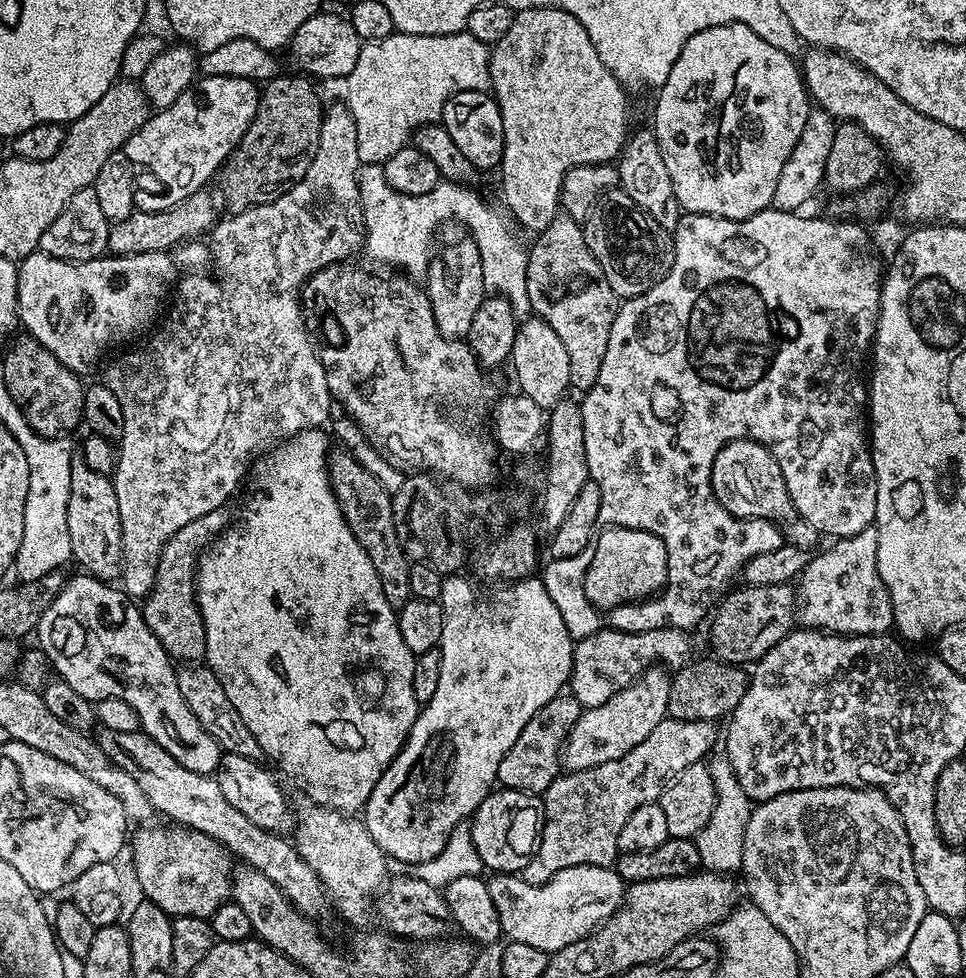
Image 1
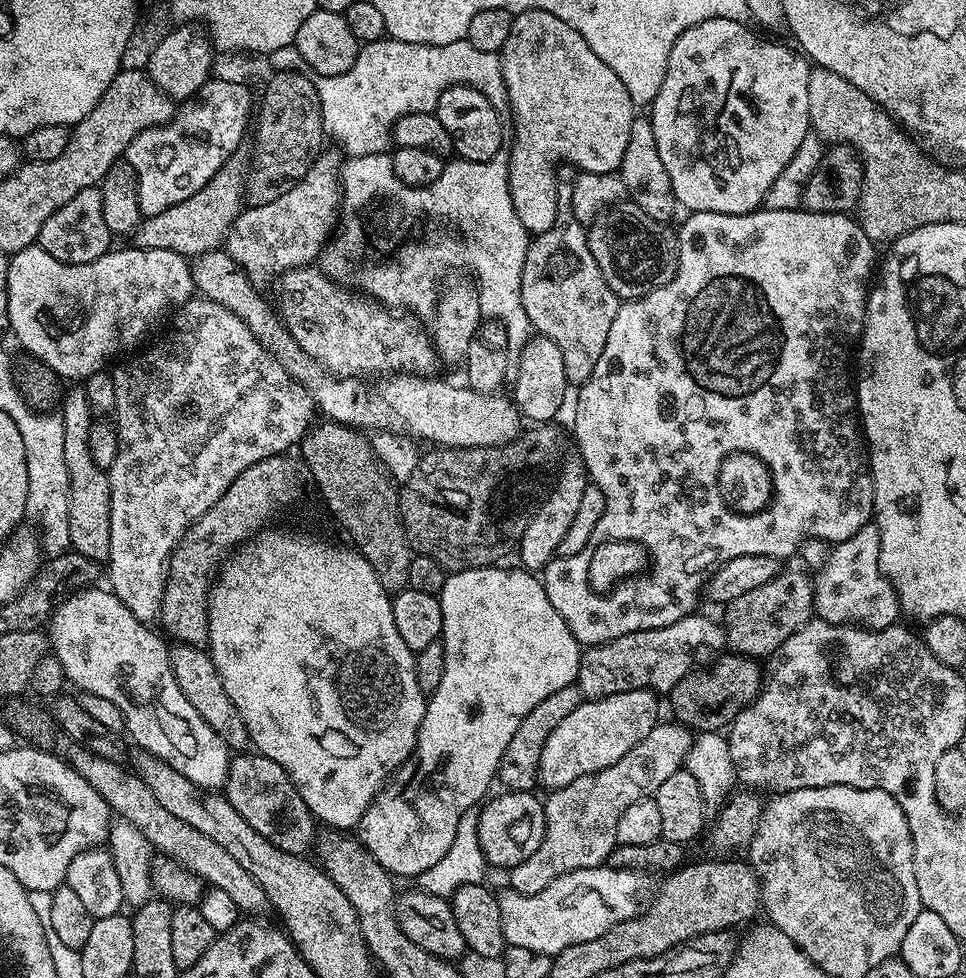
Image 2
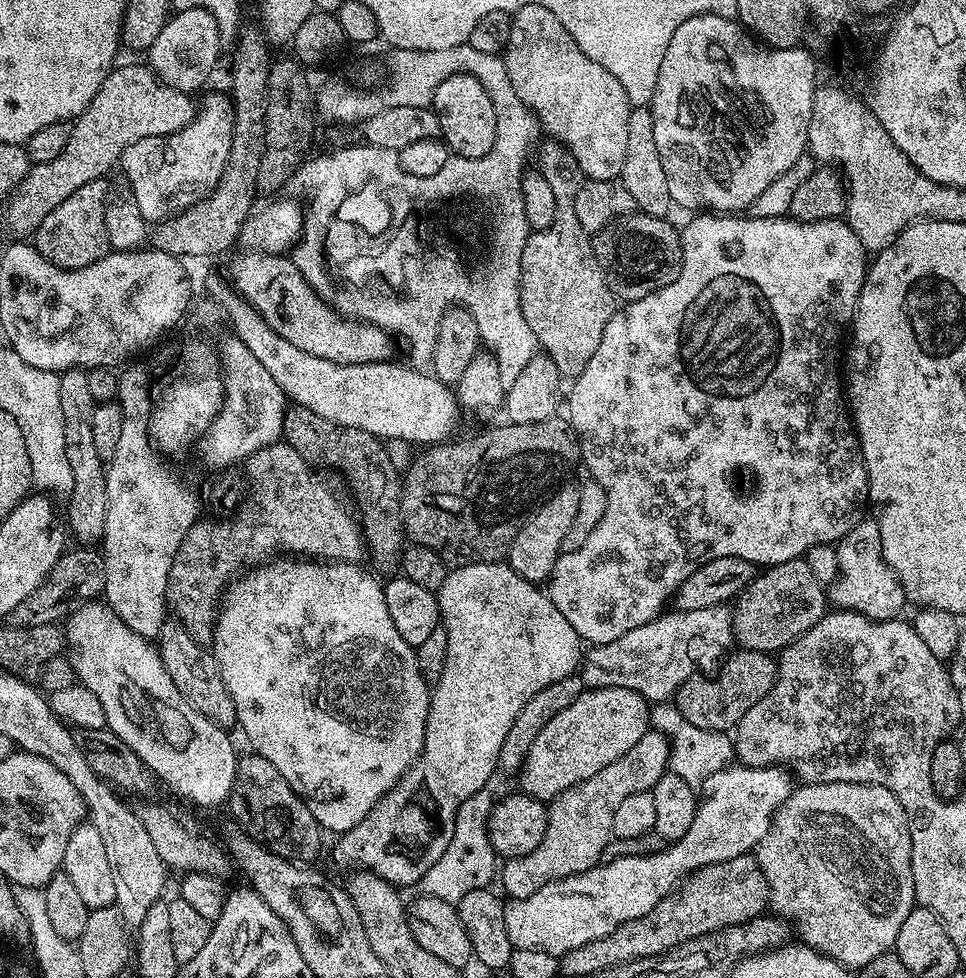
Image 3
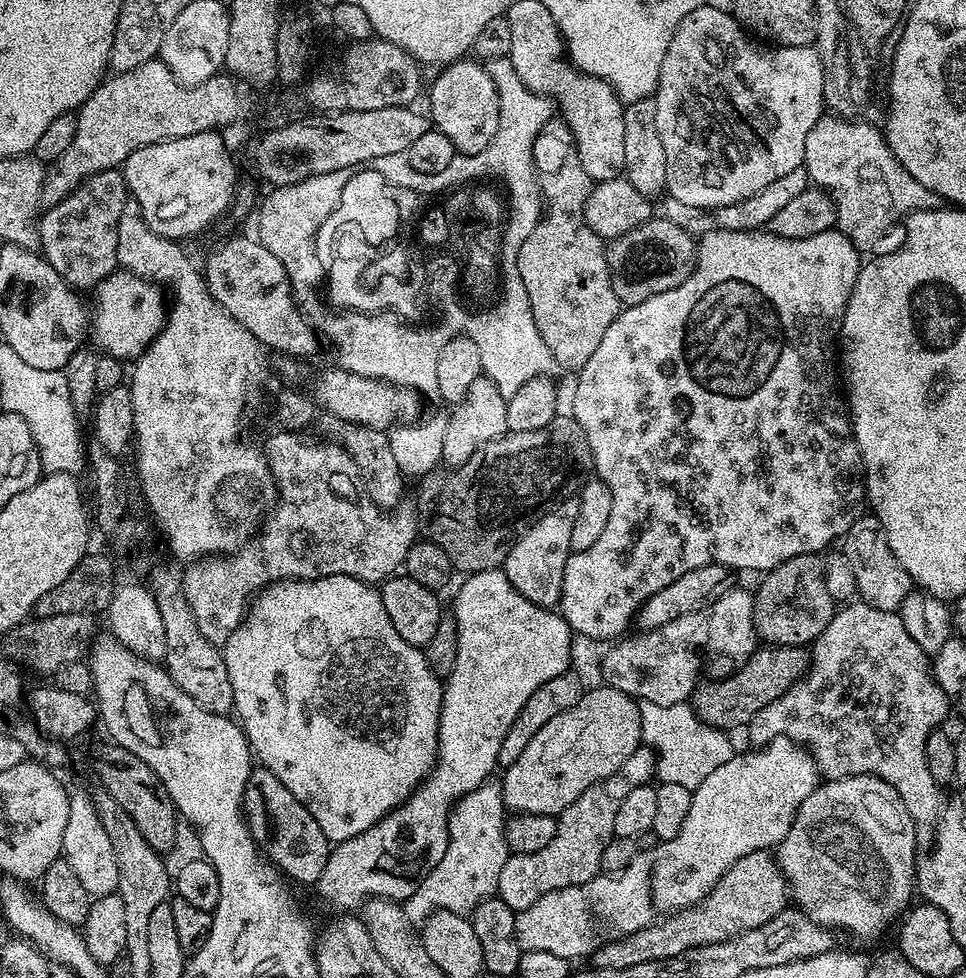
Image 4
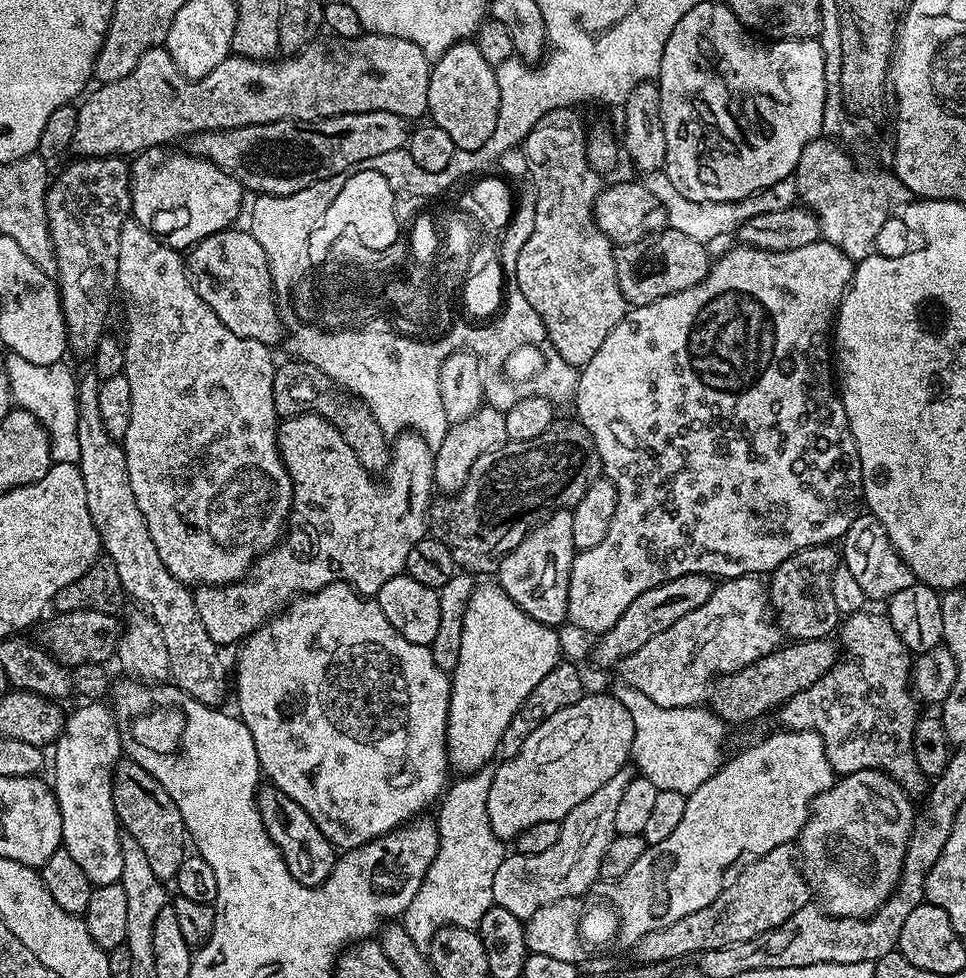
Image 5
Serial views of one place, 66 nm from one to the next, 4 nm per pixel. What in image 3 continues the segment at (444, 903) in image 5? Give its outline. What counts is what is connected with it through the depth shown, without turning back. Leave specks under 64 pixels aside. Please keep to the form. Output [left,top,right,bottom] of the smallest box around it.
[418,790,498,902]

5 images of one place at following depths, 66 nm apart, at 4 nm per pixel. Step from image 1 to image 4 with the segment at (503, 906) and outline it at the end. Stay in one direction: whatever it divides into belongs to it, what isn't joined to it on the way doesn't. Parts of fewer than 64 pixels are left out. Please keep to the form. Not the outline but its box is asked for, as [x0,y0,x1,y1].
[516,736,822,962]

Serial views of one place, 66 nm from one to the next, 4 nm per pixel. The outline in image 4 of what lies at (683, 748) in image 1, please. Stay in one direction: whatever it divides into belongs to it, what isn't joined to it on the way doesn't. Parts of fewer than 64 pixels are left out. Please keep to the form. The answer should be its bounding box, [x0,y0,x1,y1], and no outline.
[496,746,656,913]

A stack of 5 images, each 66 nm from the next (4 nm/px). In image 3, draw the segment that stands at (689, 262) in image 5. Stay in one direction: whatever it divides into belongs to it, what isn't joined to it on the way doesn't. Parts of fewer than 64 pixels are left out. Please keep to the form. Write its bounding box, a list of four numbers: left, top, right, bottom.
[591,210,682,302]

